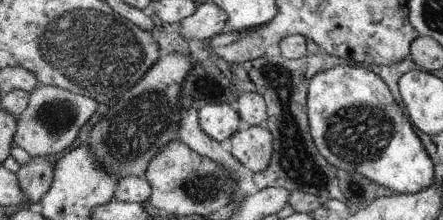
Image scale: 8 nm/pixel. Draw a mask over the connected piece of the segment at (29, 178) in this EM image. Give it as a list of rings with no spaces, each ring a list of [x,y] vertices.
[[[35,158],[22,165],[17,173],[22,192],[30,202],[38,202],[53,181],[53,166],[44,158]]]

